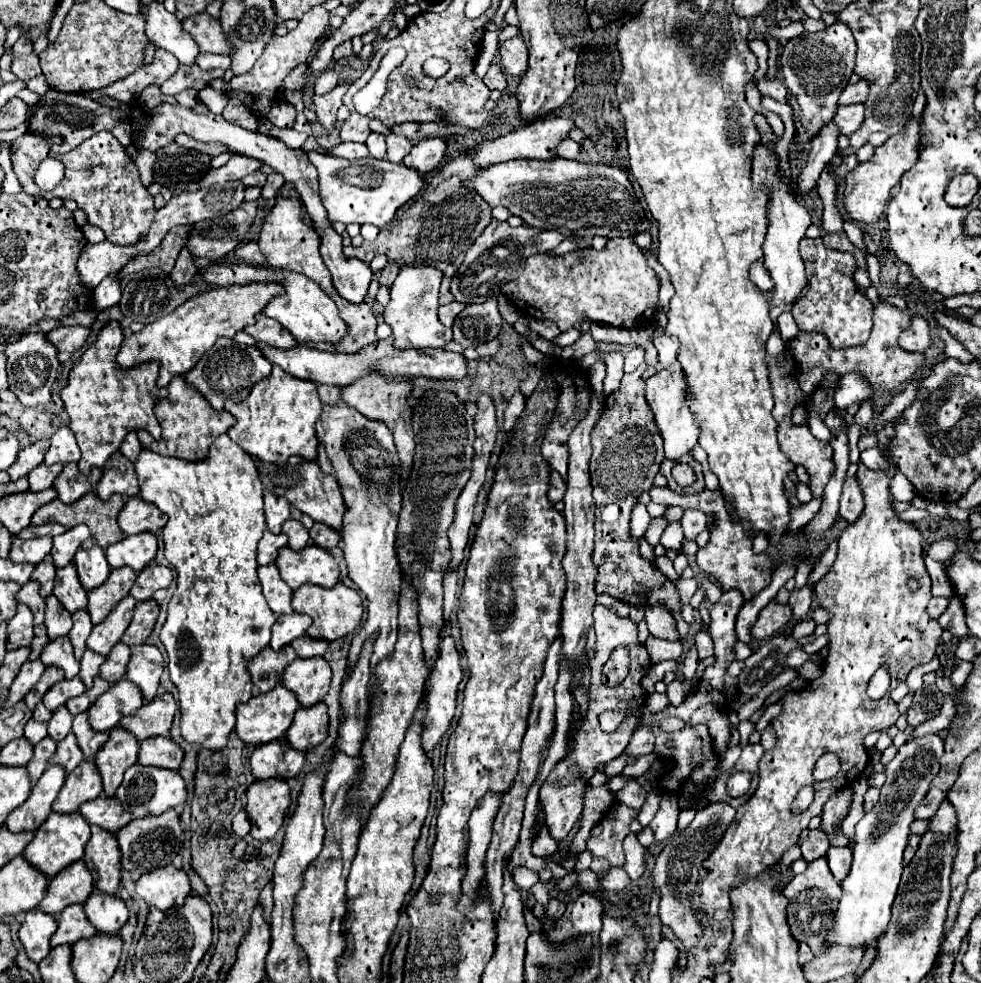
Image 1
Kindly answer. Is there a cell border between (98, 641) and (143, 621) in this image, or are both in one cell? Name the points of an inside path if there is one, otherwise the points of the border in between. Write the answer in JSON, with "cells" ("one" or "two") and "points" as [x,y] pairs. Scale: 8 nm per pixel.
{"cells":"two","points":[[121,642],[122,637],[126,632],[126,629],[130,626],[130,623],[132,622],[134,609],[137,602]]}

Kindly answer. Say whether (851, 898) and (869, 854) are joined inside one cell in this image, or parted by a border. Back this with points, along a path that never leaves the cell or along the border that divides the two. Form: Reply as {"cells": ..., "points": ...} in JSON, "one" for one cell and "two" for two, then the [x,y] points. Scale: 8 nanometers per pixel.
{"cells":"one","points":[[860,877]]}

